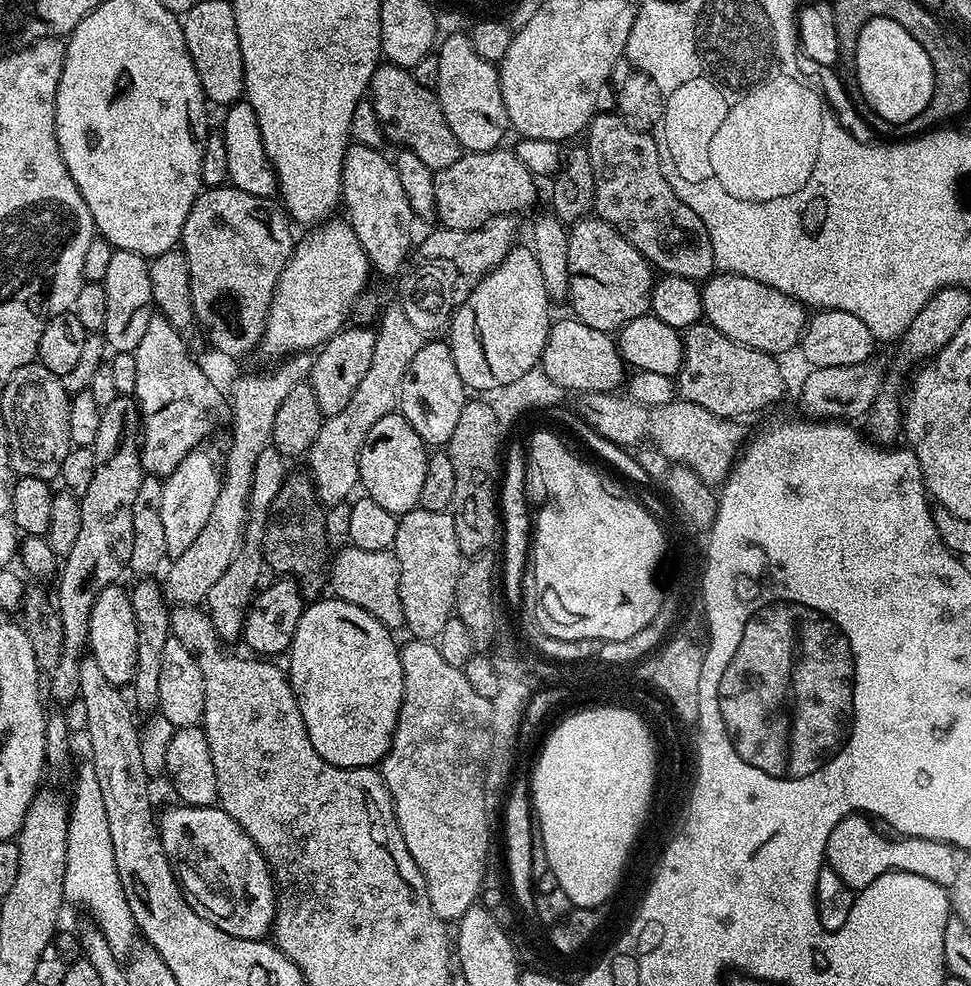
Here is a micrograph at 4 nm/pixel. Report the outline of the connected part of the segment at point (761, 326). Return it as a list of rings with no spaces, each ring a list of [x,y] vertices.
[[[717,271],[703,281],[700,297],[707,323],[726,334],[726,338],[734,338],[734,342],[745,344],[754,350],[773,354],[788,352],[799,345],[800,338],[804,335],[805,305],[782,294],[782,290],[774,290],[774,286],[754,282],[754,278]]]

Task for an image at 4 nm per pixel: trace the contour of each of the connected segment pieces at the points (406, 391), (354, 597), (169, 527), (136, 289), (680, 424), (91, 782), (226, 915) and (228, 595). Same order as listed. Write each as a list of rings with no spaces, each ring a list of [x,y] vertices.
[[[438,339],[419,345],[402,378],[398,409],[410,426],[414,426],[418,438],[422,438],[428,446],[447,445],[450,434],[454,434],[454,426],[458,426],[465,402],[466,389],[458,374],[458,366],[454,366],[451,343]]]
[[[345,546],[332,560],[332,588],[335,599],[345,600],[369,612],[390,630],[399,629],[404,622],[400,597],[400,567],[395,551],[362,550]]]
[[[205,450],[186,454],[178,466],[164,480],[162,490],[162,526],[166,529],[166,550],[168,556],[175,558],[185,553],[186,548],[198,537],[218,498],[222,472]]]
[[[115,249],[106,269],[106,278],[102,281],[106,290],[106,326],[102,333],[104,343],[113,353],[136,351],[138,342],[142,342],[146,326],[150,323],[150,318],[154,315],[154,305],[152,302],[152,291],[150,290],[150,270],[149,261],[143,256],[134,254],[130,250]]]
[[[586,392],[579,397],[579,400],[579,415],[598,435],[623,446],[633,446],[632,444],[640,446],[647,442],[664,454],[672,464],[686,465],[690,470],[694,470],[694,474],[698,474],[698,478],[702,478],[702,482],[713,486],[723,485],[728,471],[736,463],[736,458],[746,443],[744,428],[740,425],[743,423],[739,419],[727,420],[718,414],[710,414],[710,410],[702,410],[702,406],[694,406],[694,402],[686,402],[679,398],[670,401],[668,405],[653,408],[629,399],[627,395],[611,392]]]
[[[91,774],[77,782],[72,800],[70,796],[64,899],[69,905],[81,904],[92,915],[91,923],[105,936],[115,956],[124,958],[133,951],[138,929],[124,897],[118,866],[114,866],[114,842],[110,842],[110,822],[106,822],[102,790],[98,790],[98,778]]]
[[[183,802],[159,813],[160,841],[186,902],[206,922],[234,938],[263,940],[276,918],[276,886],[260,847],[219,806],[192,808]]]
[[[267,447],[258,454],[258,460],[254,463],[253,481],[250,482],[248,496],[248,520],[244,528],[243,539],[236,549],[236,555],[229,566],[222,573],[222,578],[210,587],[206,599],[206,611],[214,630],[221,642],[236,640],[243,637],[246,632],[248,610],[252,607],[254,593],[261,583],[260,575],[266,572],[263,552],[263,534],[267,516],[271,510],[271,503],[282,489],[282,484],[290,473],[289,461],[277,448]]]

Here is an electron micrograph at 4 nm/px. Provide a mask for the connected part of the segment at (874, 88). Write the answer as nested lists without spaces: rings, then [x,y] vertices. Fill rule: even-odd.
[[[872,16],[860,27],[855,70],[867,109],[884,119],[888,126],[910,122],[930,106],[936,85],[930,54],[926,54],[920,43],[890,18]]]

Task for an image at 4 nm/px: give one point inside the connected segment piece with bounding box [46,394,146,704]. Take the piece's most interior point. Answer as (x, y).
(101, 554)

